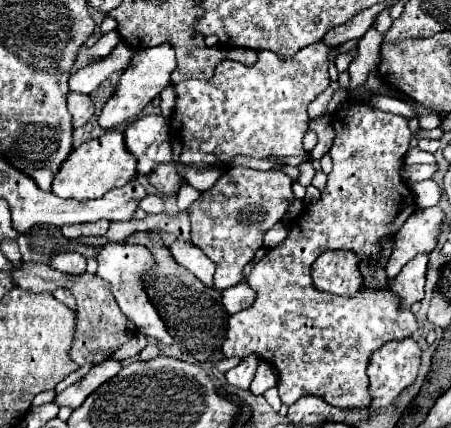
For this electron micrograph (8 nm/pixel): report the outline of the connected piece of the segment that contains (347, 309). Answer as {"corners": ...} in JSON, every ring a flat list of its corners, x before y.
{"corners":[[343,104,343,106,331,116,331,122,333,122,333,128,335,128,335,142,333,142,333,146,331,146,331,150,329,150,329,154,331,154,331,158,333,158,333,170,331,170,331,174,329,174,327,188,321,192,321,200,319,200,319,202,307,206,307,208,301,212,303,216,289,228,287,240,281,242,279,246,271,248,271,250,257,262,257,266,253,268,253,272,249,274,247,282,249,282,249,286,257,292,257,298,255,298,255,304,253,304,253,306,249,306,249,308,245,308,245,310,241,310,241,312,229,316,229,328,227,328,227,338,225,338,223,354,225,354,227,358,229,358,229,356,239,356,239,358,243,358,243,356,247,356,249,352,255,352,257,356,261,356,261,360,273,364,275,370,279,372,279,374,277,374,277,376,279,376,277,388,279,388,281,402,283,402,285,406,291,406,293,402,297,402,297,400,299,400,301,396,305,396,305,394,313,394,313,396,319,396,319,398,323,398,323,400,327,400,329,404,339,406,339,408,351,408,351,406,353,406,353,408,363,408,365,404,369,404,369,388,367,388,367,386,369,386,369,380,367,380,367,374,365,374,365,364,369,362,371,352,375,352,375,350,377,350,383,342,387,342,387,340,411,336,411,334,417,330,415,314,411,312,409,306,397,304,397,300,393,300,393,294,391,294,389,290,385,290,385,292,371,292,371,290,365,286,363,296,351,296,351,298,345,298,345,296,329,296,329,294,317,292,317,290,313,288,311,272,309,272,309,270,311,270,311,264,317,260,317,256,319,256,321,252,325,252,325,250,355,250,359,256,371,258,371,262,375,262,375,258,379,256,379,238,383,238,383,236,393,236,393,234,401,228,401,224,415,212,413,194,411,194,409,186,403,184,403,180,401,180,401,176,399,176,399,170,401,170,401,166,403,166,403,156,405,156,405,152,409,150,409,142,411,142,411,138,413,138,413,132,411,132,409,126,407,126,407,118,397,116,397,114,383,112,383,110,373,108,373,106,369,106,369,104]]}

